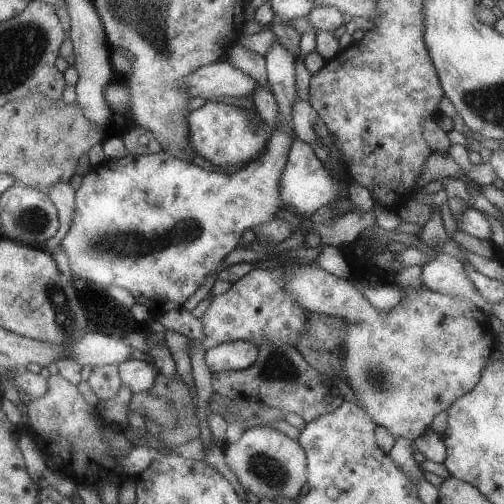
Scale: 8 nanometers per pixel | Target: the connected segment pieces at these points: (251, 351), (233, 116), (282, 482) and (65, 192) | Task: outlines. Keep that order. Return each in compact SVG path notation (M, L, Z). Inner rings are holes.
M231 341L209 345L205 353L205 362L213 373L221 371L240 371L253 366L258 359L259 348L247 341Z
M206 102L201 105L198 110L194 110L188 116L188 141L191 148L201 157L204 157L213 165L226 169L235 166L242 168L251 161L259 158L267 146L268 140L271 138L272 129L268 127L262 120L256 121L255 116L250 117L244 110L235 106L227 106L224 103Z
M262 425L246 430L240 440L234 444L226 443L223 448L226 464L245 491L252 492L260 500L296 499L307 482L307 460L302 446L272 426Z
M66 182L59 183L50 194L60 210L62 227L54 238L45 242L44 247L48 252L55 252L72 231L72 222L76 211L76 194L72 184Z

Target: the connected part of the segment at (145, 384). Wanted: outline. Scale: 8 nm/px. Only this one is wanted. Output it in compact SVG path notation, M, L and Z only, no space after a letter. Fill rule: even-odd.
M129 359L119 365L119 374L134 394L151 390L158 371L152 362Z

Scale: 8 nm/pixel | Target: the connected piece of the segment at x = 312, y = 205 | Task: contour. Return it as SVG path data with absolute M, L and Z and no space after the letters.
M296 139L292 144L285 172L281 175L281 201L282 209L290 205L298 216L310 216L322 206L336 202L342 198L342 182L338 181L326 168L324 162L320 161L313 149L301 139Z

